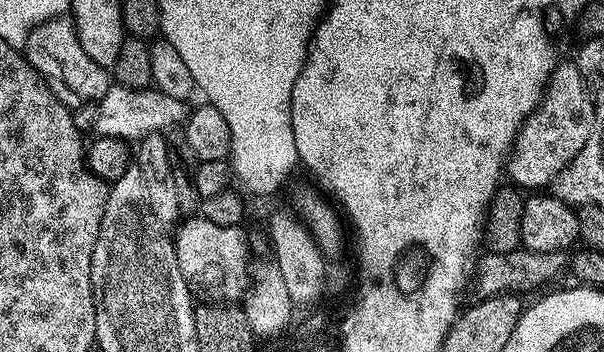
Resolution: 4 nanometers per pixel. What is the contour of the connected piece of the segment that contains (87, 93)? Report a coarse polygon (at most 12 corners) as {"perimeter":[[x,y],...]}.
{"perimeter":[[71,18],[48,20],[25,55],[70,109],[96,103],[112,73],[85,54]]}

